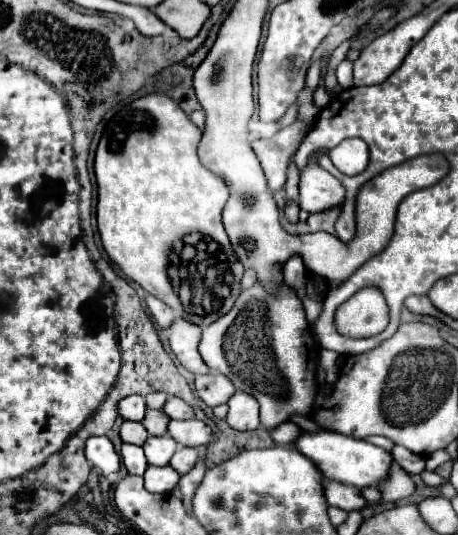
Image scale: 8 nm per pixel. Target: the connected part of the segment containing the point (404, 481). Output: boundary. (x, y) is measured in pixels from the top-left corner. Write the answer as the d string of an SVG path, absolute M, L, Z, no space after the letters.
M393 461L391 477L387 477L383 485L379 485L379 491L381 491L381 503L397 503L401 499L407 499L415 491L415 483L411 475Z

